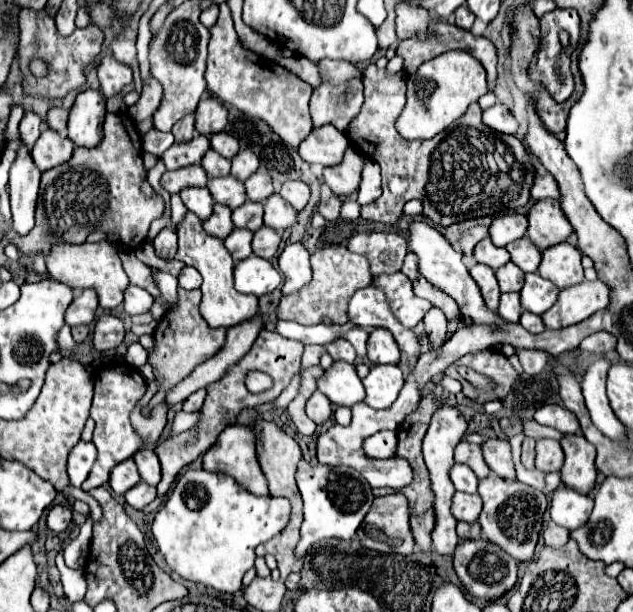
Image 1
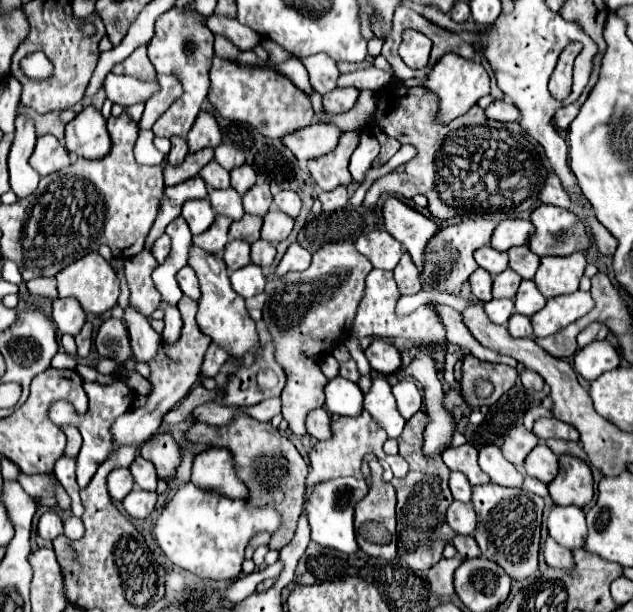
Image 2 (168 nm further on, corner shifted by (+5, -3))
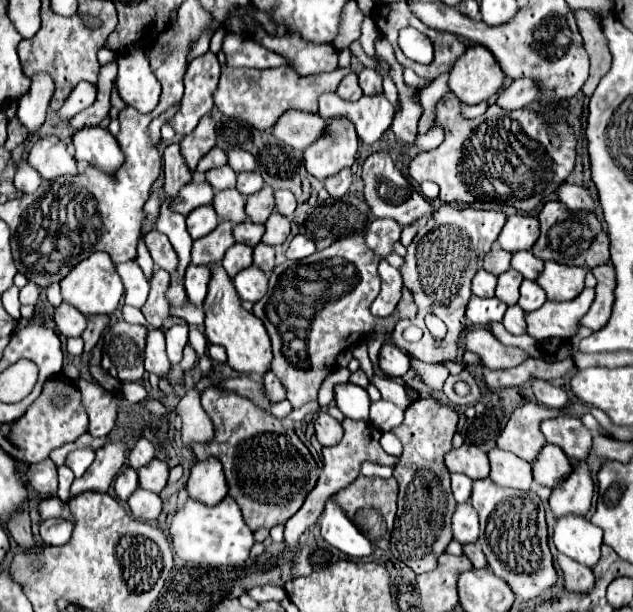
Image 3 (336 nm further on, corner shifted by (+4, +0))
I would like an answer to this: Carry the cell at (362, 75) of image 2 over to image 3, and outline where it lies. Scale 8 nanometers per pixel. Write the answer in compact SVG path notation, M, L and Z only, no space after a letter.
M291 66L269 68L269 70L253 70L253 68L221 68L221 80L217 92L213 92L215 106L231 118L241 118L255 126L257 130L269 130L281 118L281 114L289 110L301 112L317 112L317 98L327 92L329 88L337 88L339 82L349 74L355 72L353 68L337 68L329 74L321 76L301 76Z

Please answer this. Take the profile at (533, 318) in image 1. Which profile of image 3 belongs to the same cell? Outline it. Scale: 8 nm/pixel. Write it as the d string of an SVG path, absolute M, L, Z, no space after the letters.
M509 306L507 312L505 312L505 318L503 318L503 326L511 334L523 334L527 330L525 312L519 306Z

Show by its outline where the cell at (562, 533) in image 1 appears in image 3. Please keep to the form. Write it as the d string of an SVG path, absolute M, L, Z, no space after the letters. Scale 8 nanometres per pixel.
M557 556L557 564L561 568L565 588L571 592L587 592L593 588L593 572L591 568L585 568L585 564L577 564L575 560L569 560L567 556Z

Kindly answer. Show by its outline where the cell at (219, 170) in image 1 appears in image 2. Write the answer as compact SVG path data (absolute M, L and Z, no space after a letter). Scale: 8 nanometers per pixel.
M216 161L208 163L202 171L200 171L200 177L214 189L228 189L230 187L230 173L220 167Z

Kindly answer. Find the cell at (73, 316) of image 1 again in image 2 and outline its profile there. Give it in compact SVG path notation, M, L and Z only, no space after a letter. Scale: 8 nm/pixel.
M68 297L68 299L56 299L54 301L52 319L54 319L60 333L78 335L84 321L86 321L86 315L84 315L84 309L80 307L80 303L76 299Z

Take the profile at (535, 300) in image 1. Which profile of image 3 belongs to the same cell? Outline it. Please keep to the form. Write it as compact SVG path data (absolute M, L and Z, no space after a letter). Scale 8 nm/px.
M523 280L523 284L521 284L521 298L519 298L517 306L521 306L525 312L533 312L533 310L541 308L545 300L547 300L547 296L545 296L545 292L539 288L537 282L533 282L533 280Z

